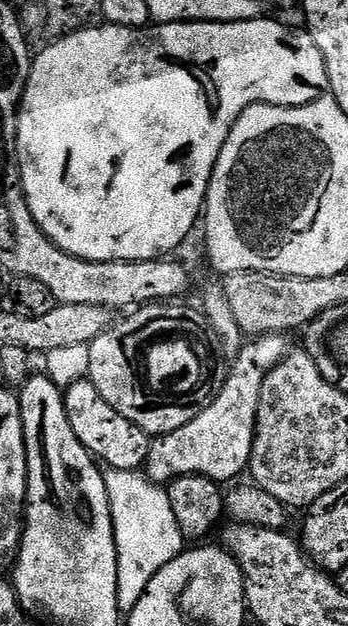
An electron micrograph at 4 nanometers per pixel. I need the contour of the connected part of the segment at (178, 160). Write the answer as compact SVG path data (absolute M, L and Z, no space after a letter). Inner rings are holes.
M247 19L241 23L162 23L159 25L149 25L147 27L114 27L111 25L97 25L87 27L85 31L75 31L73 35L67 35L57 41L49 43L43 48L44 51L32 60L32 68L28 74L28 84L24 90L24 96L20 98L20 113L16 116L16 156L20 162L20 184L24 187L24 196L28 202L30 213L34 221L42 229L46 238L54 244L59 251L65 251L68 255L73 255L79 259L87 259L89 263L143 263L146 259L158 259L167 256L167 251L172 251L175 247L180 247L188 239L188 234L192 230L197 230L198 224L202 219L202 212L206 206L208 197L208 186L214 173L214 165L222 153L222 145L232 132L232 126L236 123L236 118L256 103L269 103L275 107L301 107L307 103L313 103L325 98L329 94L328 74L326 73L326 61L318 49L318 45L312 40L311 35L303 30L291 31L288 27L283 27L276 19Z

